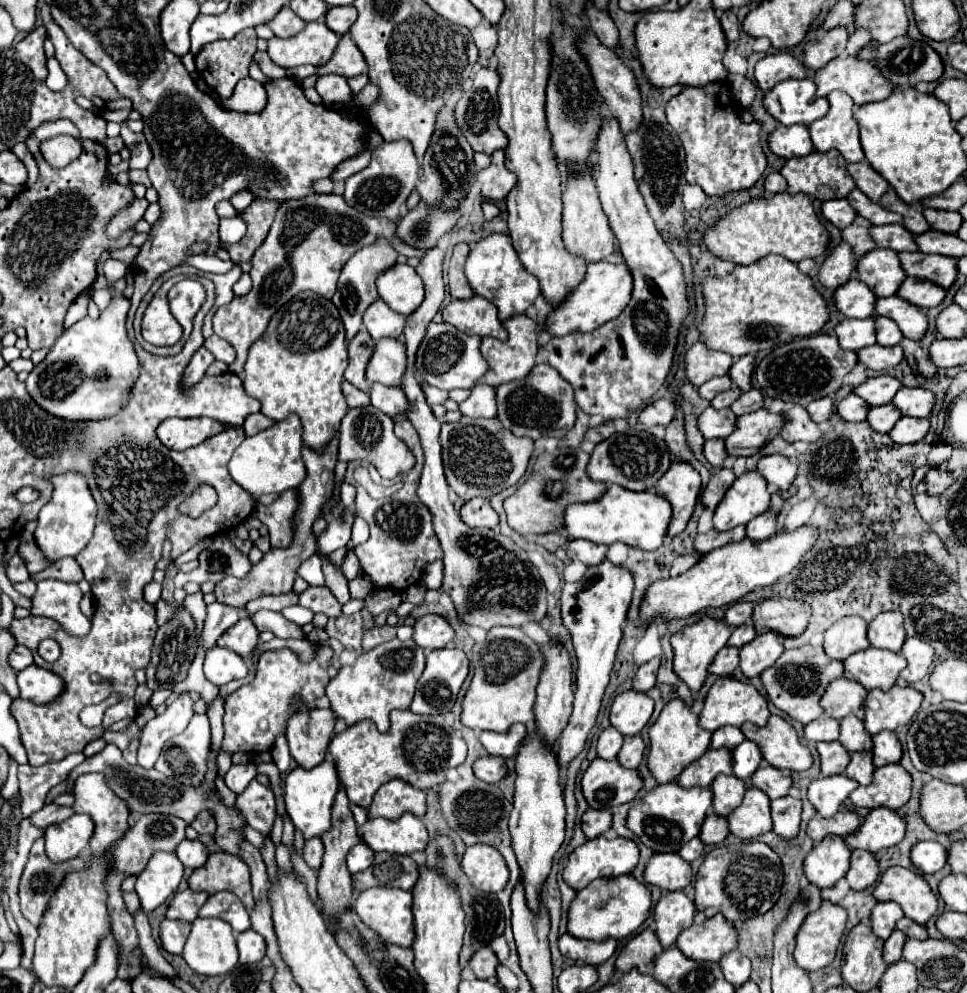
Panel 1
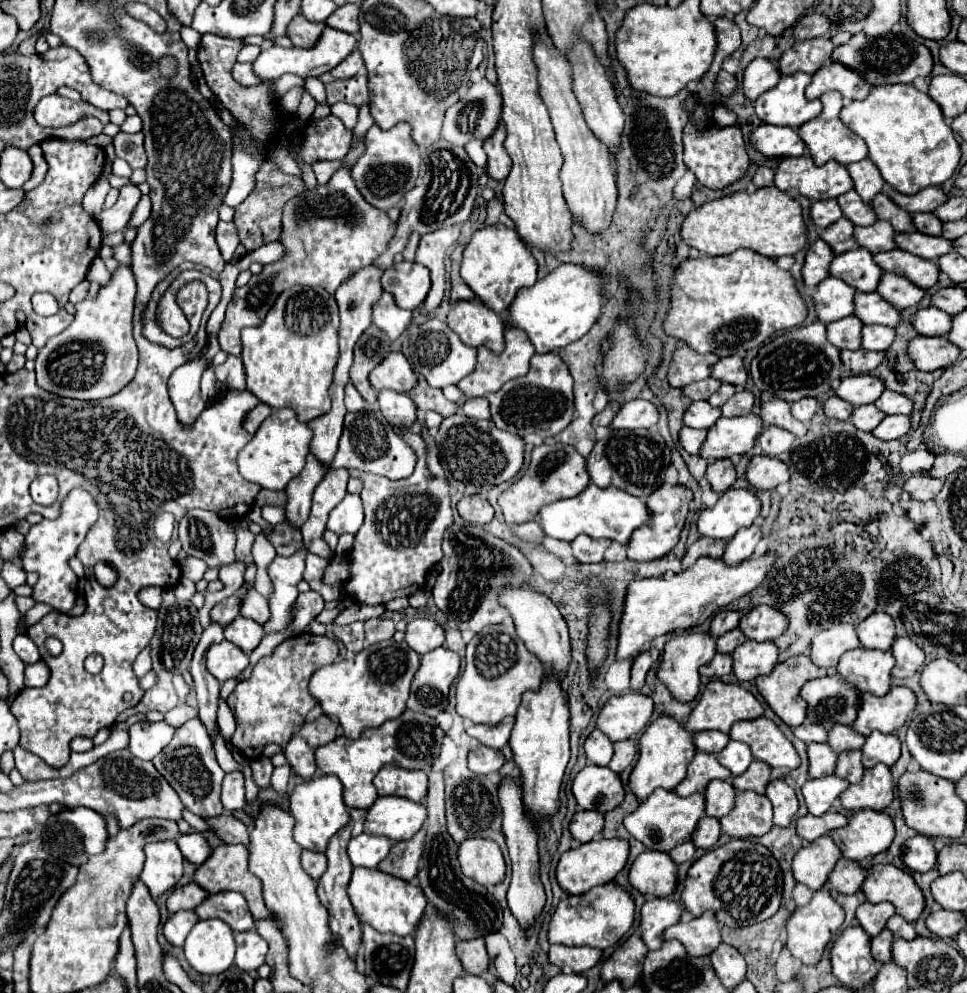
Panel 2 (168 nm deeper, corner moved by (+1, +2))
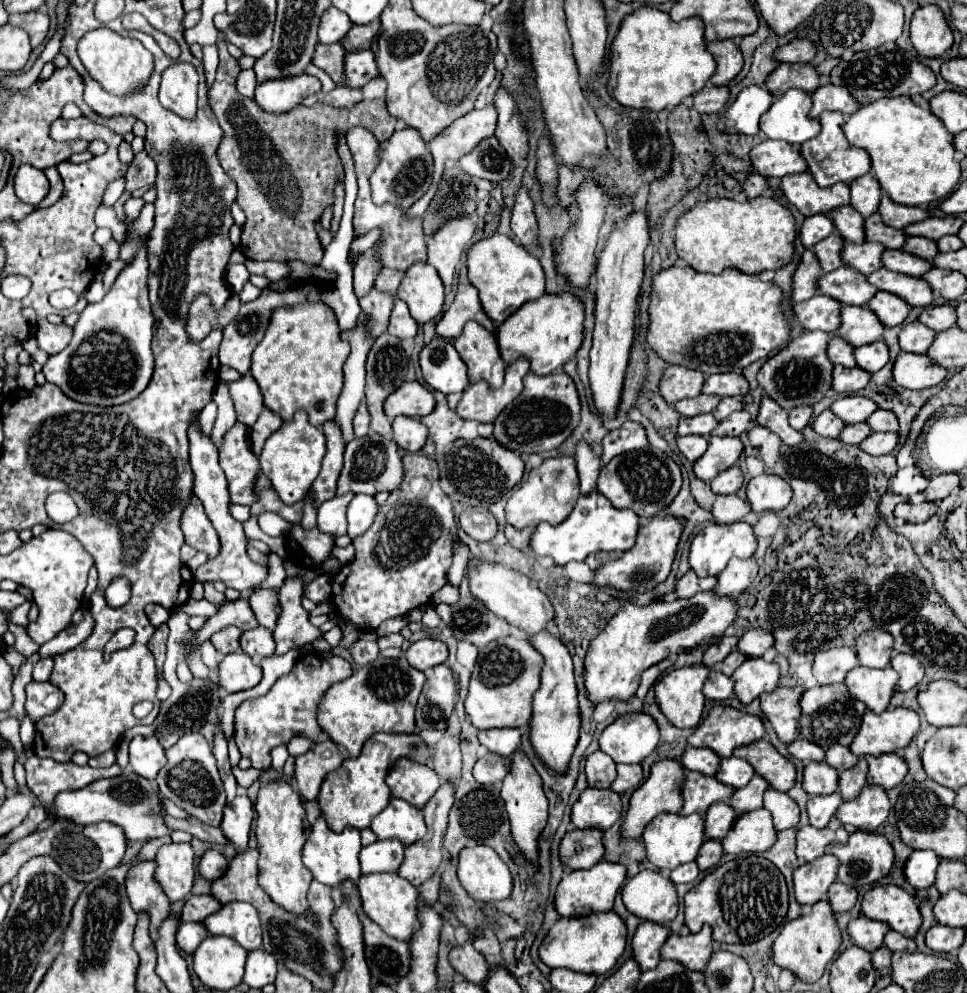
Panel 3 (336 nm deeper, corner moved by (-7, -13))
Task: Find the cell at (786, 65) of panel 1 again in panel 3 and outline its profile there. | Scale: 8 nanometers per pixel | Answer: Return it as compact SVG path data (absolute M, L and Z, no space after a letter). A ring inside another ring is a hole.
M750 84L738 94L734 104L720 118L718 128L724 132L758 134L758 120L770 108L772 102L774 96L770 96L768 88Z

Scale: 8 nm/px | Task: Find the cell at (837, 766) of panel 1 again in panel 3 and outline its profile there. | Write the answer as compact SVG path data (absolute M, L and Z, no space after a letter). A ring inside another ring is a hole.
M808 762L804 768L804 782L802 788L810 794L832 794L838 790L838 772L830 768L830 764L822 762Z

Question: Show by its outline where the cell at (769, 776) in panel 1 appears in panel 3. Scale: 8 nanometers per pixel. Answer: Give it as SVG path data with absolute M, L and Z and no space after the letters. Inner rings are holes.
M754 776L744 788L738 788L734 792L734 796L730 798L730 806L738 814L744 814L744 812L762 808L762 796L764 796L766 788L770 788L766 784L766 780L762 780L762 776Z

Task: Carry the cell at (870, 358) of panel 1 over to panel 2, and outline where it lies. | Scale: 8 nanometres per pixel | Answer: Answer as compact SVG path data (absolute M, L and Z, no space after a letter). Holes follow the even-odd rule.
M858 349L858 351L840 351L840 357L842 365L852 373L868 373L882 363L884 353L870 353L866 349Z

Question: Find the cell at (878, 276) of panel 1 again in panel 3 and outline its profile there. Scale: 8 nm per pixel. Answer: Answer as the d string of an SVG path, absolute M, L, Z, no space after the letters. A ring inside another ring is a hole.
M842 266L830 274L824 274L818 282L818 288L822 294L828 294L830 298L852 306L864 306L866 300L878 292L872 288L868 278L862 276L862 272L850 266Z

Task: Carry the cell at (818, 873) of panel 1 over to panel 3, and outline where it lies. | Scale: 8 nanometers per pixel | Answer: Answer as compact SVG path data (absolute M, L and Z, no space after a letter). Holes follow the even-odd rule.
M824 854L814 862L808 862L794 870L794 894L800 904L816 904L822 900L830 884L838 876L838 858Z

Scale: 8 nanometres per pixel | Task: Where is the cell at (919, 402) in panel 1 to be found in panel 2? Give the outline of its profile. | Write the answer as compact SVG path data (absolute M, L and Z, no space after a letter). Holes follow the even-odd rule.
M884 391L874 405L886 415L894 415L894 413L910 415L912 411L912 401L906 395L896 393L896 391Z

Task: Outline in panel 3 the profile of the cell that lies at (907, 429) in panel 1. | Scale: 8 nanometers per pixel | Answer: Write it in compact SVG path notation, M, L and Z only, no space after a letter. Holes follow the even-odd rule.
M874 432L870 434L862 444L860 448L872 456L880 456L880 454L890 454L900 442L900 436L894 434L894 432Z

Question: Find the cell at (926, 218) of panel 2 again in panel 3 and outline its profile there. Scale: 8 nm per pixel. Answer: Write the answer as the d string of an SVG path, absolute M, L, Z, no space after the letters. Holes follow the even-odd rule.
M918 236L908 238L904 250L910 252L910 254L914 254L914 256L926 258L926 260L932 260L932 258L938 254L936 240L930 240L930 238L918 238Z

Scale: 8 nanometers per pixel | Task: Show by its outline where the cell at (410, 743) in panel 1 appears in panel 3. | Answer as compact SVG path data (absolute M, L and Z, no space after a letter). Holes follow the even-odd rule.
M418 732L414 734L374 734L366 740L362 754L358 758L346 758L342 766L326 776L322 790L318 794L318 804L322 814L326 816L330 828L334 832L342 832L346 826L354 826L364 830L372 824L372 820L384 810L389 803L391 793L386 788L386 774L400 758L410 758L422 764L428 764L432 756L430 746L420 738Z

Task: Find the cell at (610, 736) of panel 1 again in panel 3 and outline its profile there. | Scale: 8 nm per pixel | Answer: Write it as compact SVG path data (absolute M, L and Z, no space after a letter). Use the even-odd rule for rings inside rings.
M596 750L586 758L586 776L592 788L610 788L616 778L616 764L606 752Z

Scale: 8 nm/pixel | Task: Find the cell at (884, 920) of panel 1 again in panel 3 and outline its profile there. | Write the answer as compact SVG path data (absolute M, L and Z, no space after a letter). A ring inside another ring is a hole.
M858 916L856 920L852 920L848 924L848 932L854 940L854 944L866 948L868 952L874 952L882 946L882 940L886 936L886 932L890 930L888 924L882 924L882 922L874 922L866 916Z

